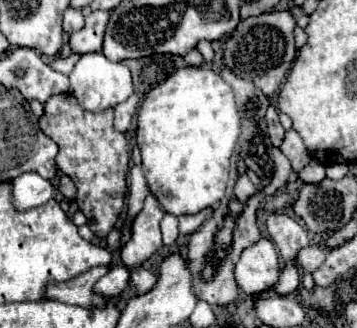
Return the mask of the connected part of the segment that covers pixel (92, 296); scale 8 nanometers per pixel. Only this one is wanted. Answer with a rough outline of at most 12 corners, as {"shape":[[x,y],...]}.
{"shape":[[108,267],[50,283],[44,299],[80,307],[102,307],[92,287]]}

